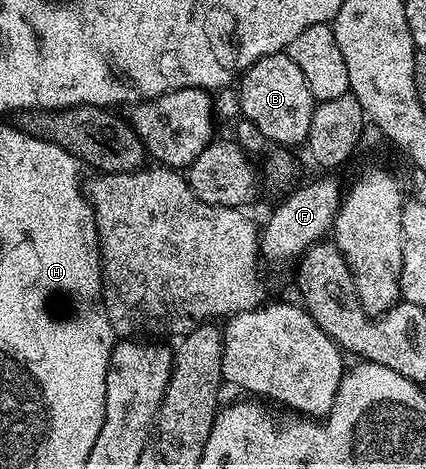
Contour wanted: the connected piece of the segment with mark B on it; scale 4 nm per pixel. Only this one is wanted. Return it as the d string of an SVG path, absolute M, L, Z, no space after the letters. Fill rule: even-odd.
M286 51L261 58L239 77L238 88L242 119L253 122L268 142L272 145L302 145L306 141L317 102L309 90L309 82L305 82L305 74L301 74L301 69L293 63L293 58L287 56Z

